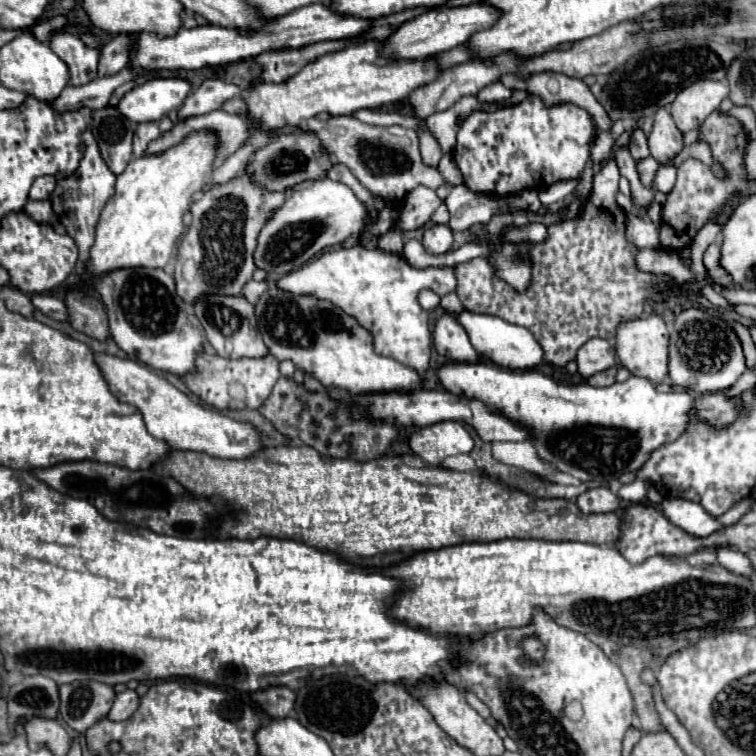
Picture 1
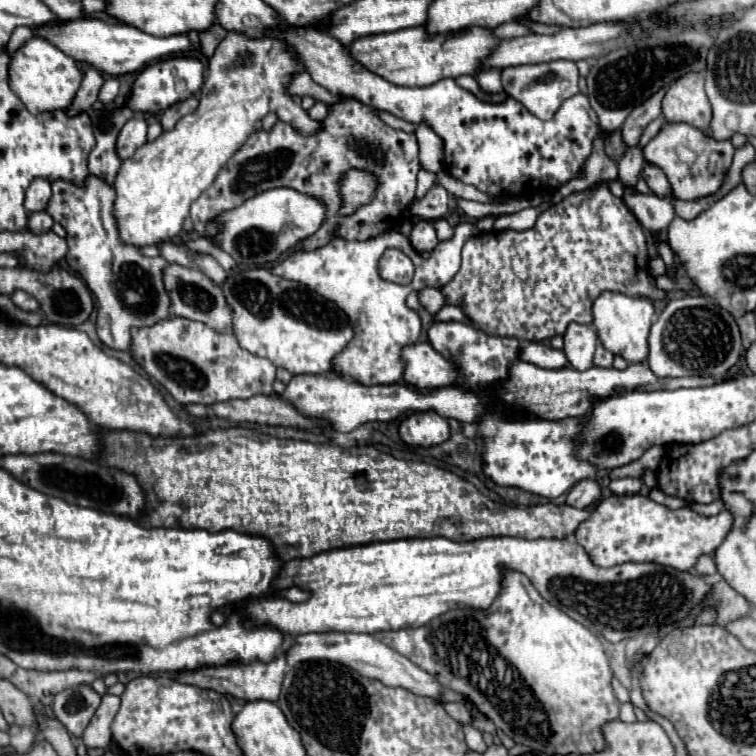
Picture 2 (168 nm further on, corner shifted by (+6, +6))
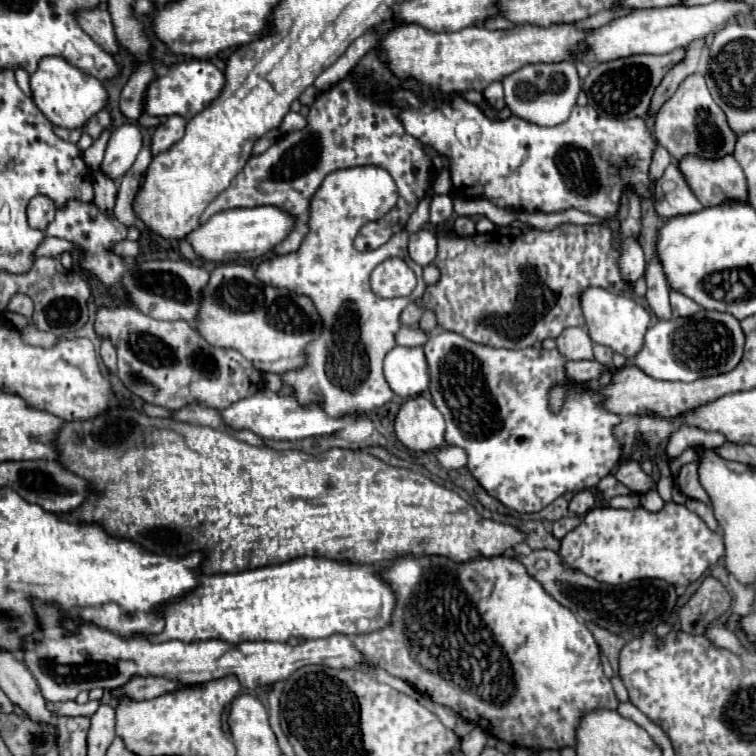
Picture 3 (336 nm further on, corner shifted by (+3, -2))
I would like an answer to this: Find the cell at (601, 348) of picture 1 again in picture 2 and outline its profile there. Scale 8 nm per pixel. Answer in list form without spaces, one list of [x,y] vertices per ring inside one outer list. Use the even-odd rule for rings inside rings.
[[[571,322],[563,334],[565,354],[573,368],[587,370],[593,366],[593,352],[597,346],[597,332],[593,326]]]

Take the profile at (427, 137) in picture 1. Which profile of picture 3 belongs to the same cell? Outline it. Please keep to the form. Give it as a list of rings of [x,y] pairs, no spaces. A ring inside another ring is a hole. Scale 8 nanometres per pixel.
[[[428,194],[428,196],[424,196],[424,200],[420,200],[418,208],[416,208],[416,210],[414,210],[414,214],[410,216],[410,220],[408,220],[408,224],[406,224],[406,230],[408,230],[410,234],[414,234],[414,232],[422,230],[422,228],[428,224],[430,200],[432,200],[432,196],[430,196],[430,194]]]

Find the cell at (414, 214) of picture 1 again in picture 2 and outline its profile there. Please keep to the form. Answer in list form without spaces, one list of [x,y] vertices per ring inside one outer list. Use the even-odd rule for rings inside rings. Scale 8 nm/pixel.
[[[443,186],[431,188],[425,198],[415,200],[409,206],[409,214],[415,218],[423,218],[423,220],[437,220],[443,218],[449,210],[449,192]]]

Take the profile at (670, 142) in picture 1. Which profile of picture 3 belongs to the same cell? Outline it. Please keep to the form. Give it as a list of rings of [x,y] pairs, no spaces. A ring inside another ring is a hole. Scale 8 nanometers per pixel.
[[[730,154],[724,158],[684,156],[678,168],[704,206],[718,206],[726,200],[744,202],[748,198],[744,172]]]

